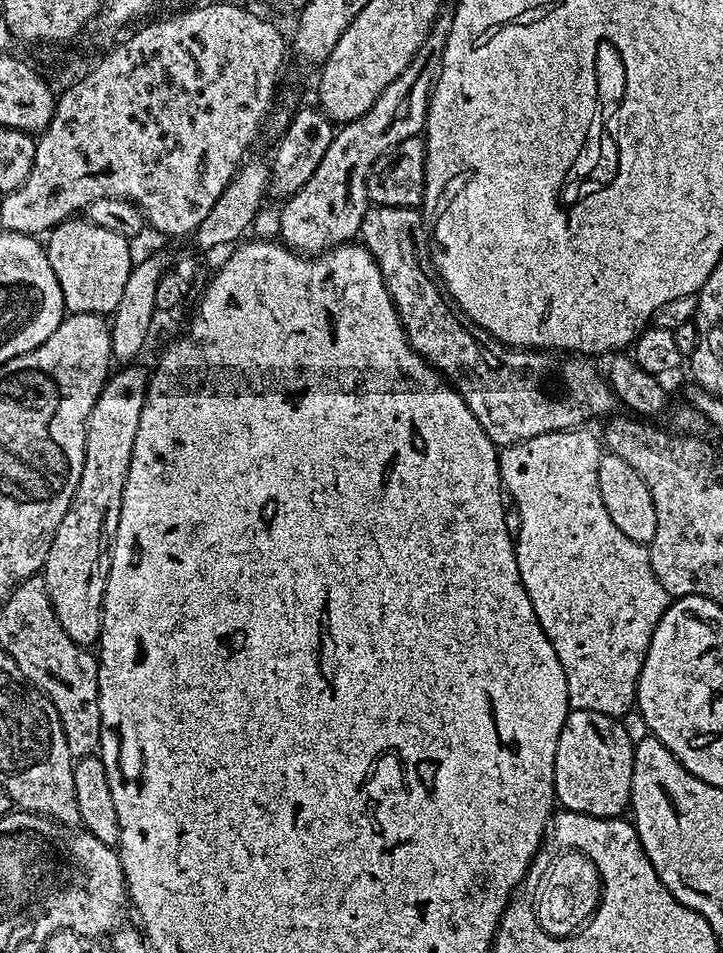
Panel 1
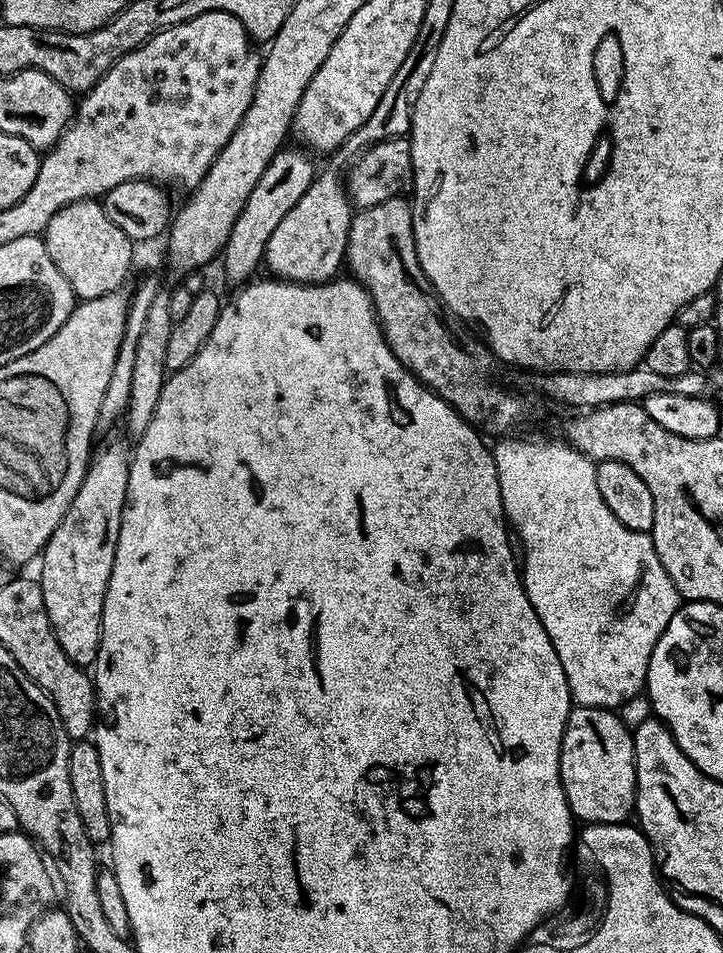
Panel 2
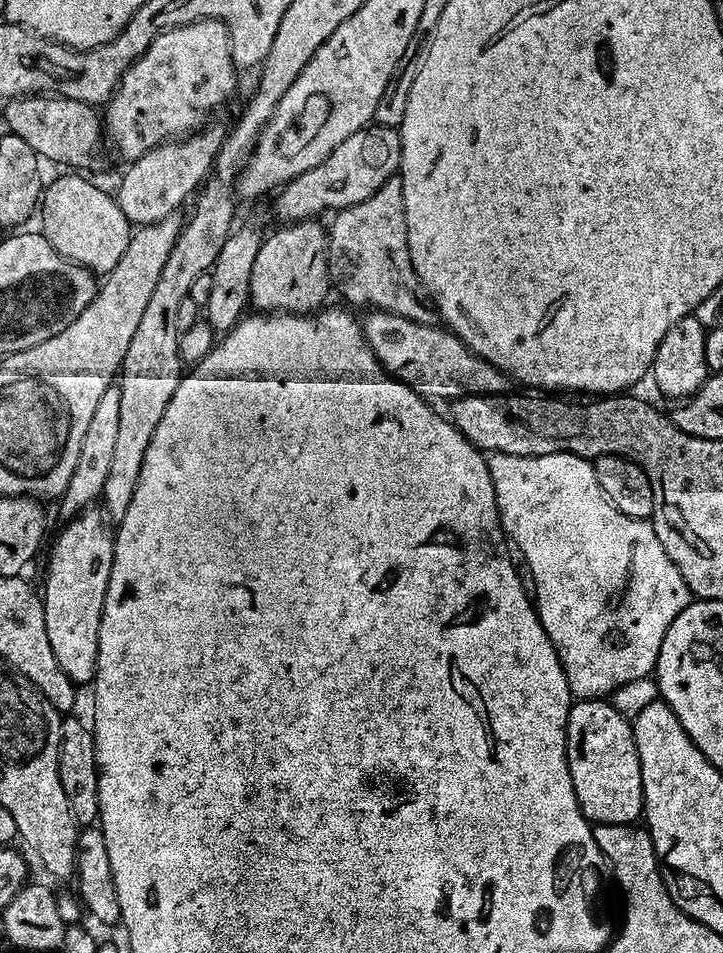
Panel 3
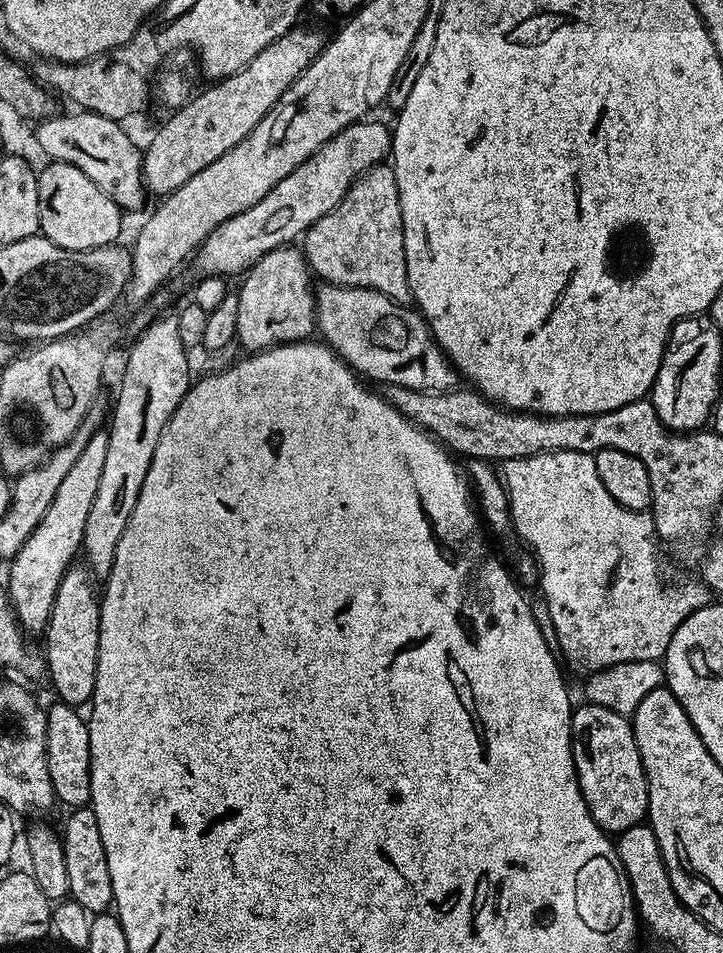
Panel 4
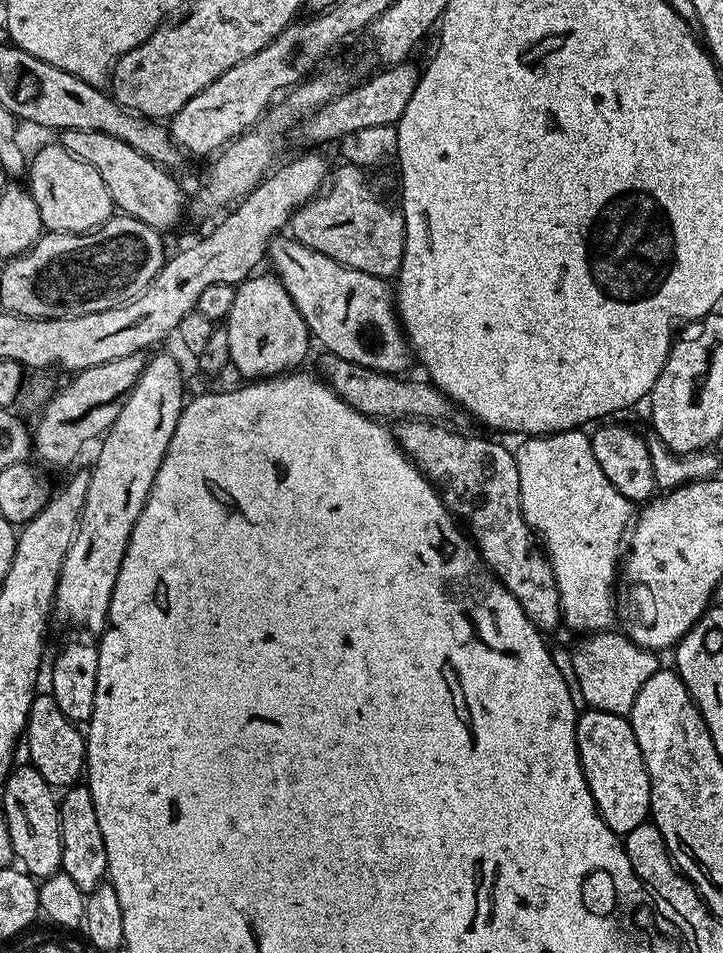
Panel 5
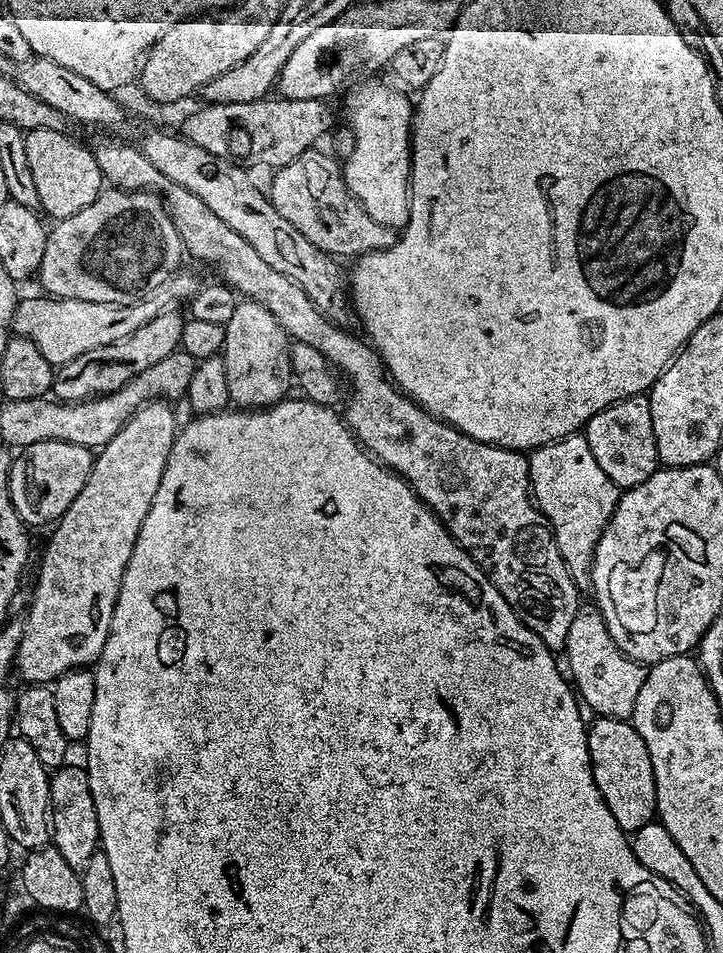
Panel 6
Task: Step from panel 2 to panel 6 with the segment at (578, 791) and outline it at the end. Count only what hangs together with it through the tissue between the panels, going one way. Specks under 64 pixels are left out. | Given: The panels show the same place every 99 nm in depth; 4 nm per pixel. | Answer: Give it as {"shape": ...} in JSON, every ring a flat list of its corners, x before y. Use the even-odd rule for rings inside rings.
{"shape":[[596,716,587,725,590,766,594,782,614,814,614,822,629,834,642,826,653,823,656,816,656,783,654,766,650,762,650,750,638,734,636,727,626,720,615,720,609,716]]}

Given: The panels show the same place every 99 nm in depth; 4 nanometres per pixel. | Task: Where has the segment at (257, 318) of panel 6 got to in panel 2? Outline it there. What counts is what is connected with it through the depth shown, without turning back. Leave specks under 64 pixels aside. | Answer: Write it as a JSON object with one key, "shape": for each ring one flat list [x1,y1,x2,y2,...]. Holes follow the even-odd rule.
{"shape":[[336,168,317,171,311,186,278,222,278,230,266,242,263,263,273,277,293,280,295,284,322,284,331,280,345,263,344,251,350,234,354,205,348,198,345,177]]}

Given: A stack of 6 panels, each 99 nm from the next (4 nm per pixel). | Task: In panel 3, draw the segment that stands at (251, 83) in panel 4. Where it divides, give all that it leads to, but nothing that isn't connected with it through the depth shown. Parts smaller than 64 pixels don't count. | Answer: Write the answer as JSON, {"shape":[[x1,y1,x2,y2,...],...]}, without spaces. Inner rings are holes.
{"shape":[[209,123,203,130,193,132,190,136,178,140,170,140,167,144,160,144,154,150,150,150,127,165,128,169,125,170,124,177,120,180,120,185,114,188,114,195,116,205,122,210,122,214,126,214,126,218,133,226,157,224,162,222,162,218,177,215,181,211,179,208,184,203,187,205,193,193,209,179,216,163,216,155,226,135,225,125,222,126,216,123]]}

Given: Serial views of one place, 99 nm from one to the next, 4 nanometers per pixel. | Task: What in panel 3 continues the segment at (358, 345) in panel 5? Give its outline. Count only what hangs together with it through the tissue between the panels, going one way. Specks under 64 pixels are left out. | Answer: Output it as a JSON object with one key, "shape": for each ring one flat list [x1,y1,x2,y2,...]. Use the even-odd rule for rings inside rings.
{"shape":[[372,310,363,317,362,327,364,337,370,350,380,360,385,372,410,385,419,396,429,401,445,400,451,402,460,396,503,396,509,391,510,377,500,368,495,368,490,362,468,349,458,337,443,327,432,328,429,323,418,324,396,314]]}

